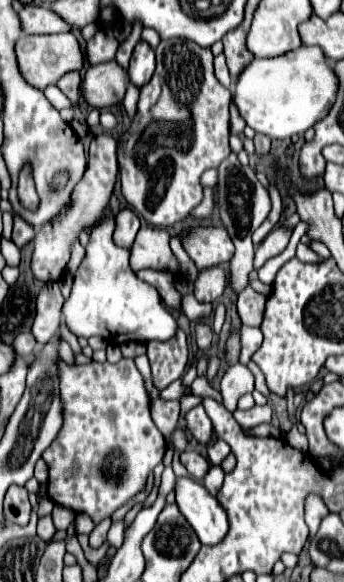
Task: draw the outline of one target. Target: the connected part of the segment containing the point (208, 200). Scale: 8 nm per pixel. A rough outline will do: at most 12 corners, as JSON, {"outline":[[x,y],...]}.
{"outline":[[213,188],[203,190],[201,204],[191,210],[191,218],[211,218],[215,202]]}

